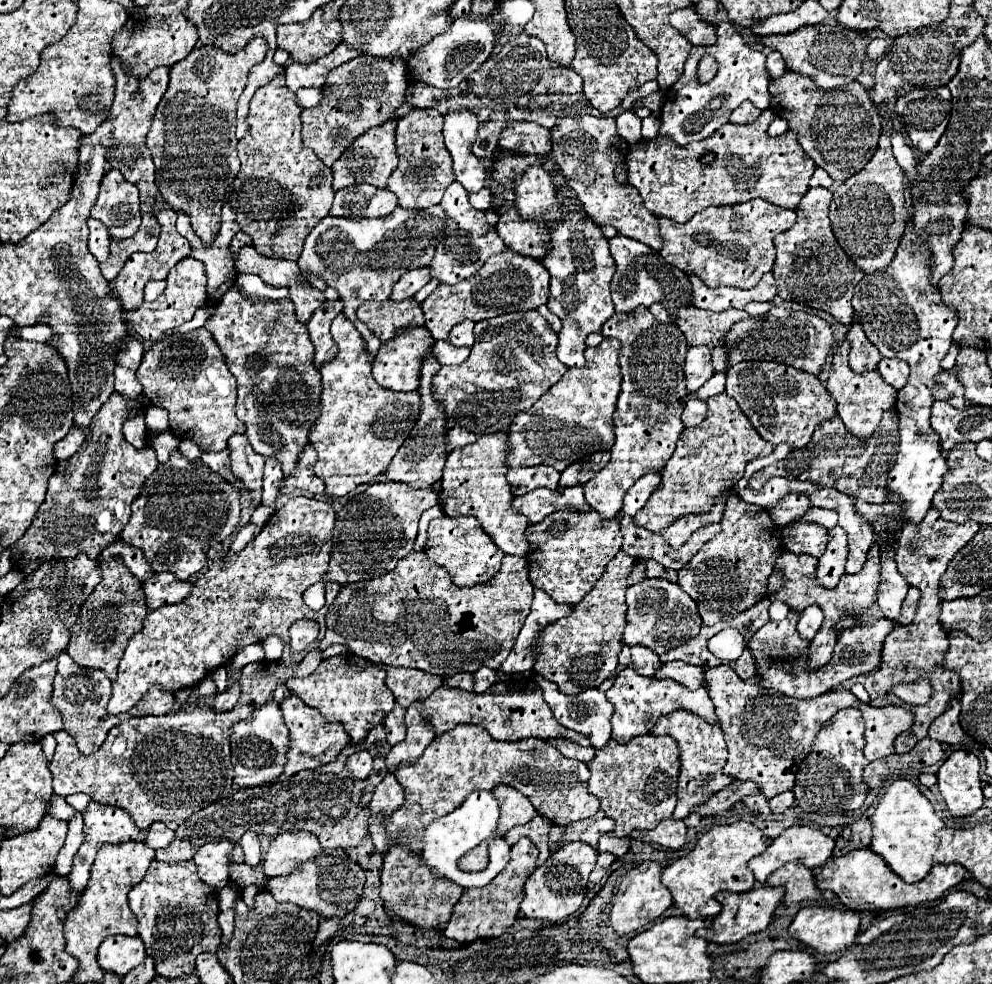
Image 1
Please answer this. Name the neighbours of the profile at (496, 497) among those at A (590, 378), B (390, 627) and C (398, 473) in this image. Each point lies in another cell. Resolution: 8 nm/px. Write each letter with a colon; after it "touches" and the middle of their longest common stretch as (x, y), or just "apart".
A: touches (506, 449)
B: touches (515, 555)
C: touches (443, 466)

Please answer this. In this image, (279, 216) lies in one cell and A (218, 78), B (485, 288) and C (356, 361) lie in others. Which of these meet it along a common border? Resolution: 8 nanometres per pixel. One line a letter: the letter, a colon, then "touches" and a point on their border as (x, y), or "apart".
A: touches (237, 172)
B: apart
C: apart

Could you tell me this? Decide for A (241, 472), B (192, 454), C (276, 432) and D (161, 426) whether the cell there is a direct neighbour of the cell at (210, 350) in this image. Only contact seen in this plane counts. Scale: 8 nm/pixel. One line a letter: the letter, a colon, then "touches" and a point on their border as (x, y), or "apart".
A: touches (233, 434)
B: touches (195, 441)
C: touches (231, 373)
D: touches (165, 409)

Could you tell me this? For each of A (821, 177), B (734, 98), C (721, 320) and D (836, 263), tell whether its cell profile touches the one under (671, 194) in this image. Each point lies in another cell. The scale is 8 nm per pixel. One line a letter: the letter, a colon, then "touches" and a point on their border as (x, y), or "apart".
A: touches (811, 176)
B: touches (694, 141)
C: apart
D: touches (801, 198)

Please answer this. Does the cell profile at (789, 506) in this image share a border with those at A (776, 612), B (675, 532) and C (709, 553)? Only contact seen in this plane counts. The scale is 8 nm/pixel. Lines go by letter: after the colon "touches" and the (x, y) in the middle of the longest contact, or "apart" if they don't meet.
A: apart
B: apart
C: touches (773, 520)

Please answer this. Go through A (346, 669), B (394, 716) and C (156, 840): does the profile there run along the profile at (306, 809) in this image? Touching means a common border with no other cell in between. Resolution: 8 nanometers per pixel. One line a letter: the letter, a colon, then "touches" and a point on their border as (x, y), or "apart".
A: touches (367, 734)
B: touches (385, 735)
C: touches (174, 838)

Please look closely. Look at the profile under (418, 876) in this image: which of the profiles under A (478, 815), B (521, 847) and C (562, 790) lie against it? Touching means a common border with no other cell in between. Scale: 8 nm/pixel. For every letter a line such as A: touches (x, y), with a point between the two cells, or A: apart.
A: touches (439, 875)
B: touches (453, 908)
C: touches (406, 847)

